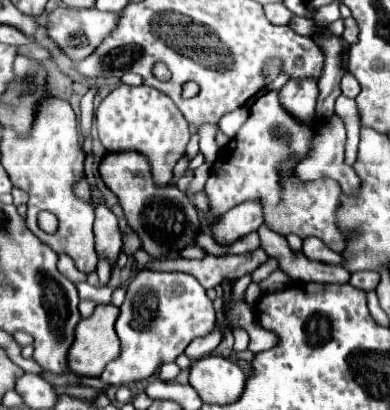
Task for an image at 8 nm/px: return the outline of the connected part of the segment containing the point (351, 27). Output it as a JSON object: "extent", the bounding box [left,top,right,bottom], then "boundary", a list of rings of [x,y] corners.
{"extent":[342,16,359,44],"boundary":[[[352,16],[344,19],[344,32],[342,37],[350,44],[354,44],[358,40],[359,28]]]}

